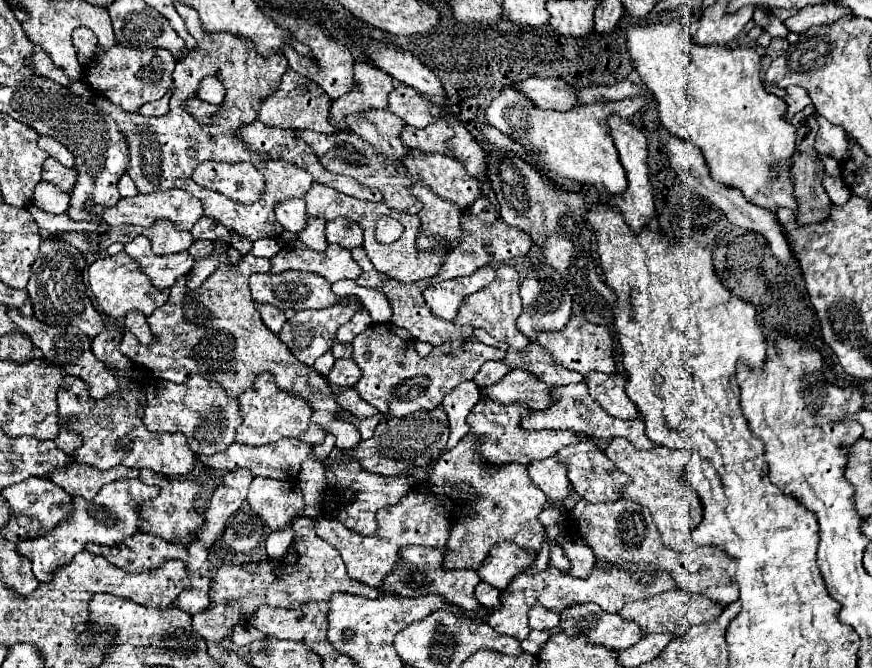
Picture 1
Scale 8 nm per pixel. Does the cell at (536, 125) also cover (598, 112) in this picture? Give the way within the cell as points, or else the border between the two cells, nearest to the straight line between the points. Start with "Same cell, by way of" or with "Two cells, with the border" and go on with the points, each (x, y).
Same cell, by way of (569, 117)

